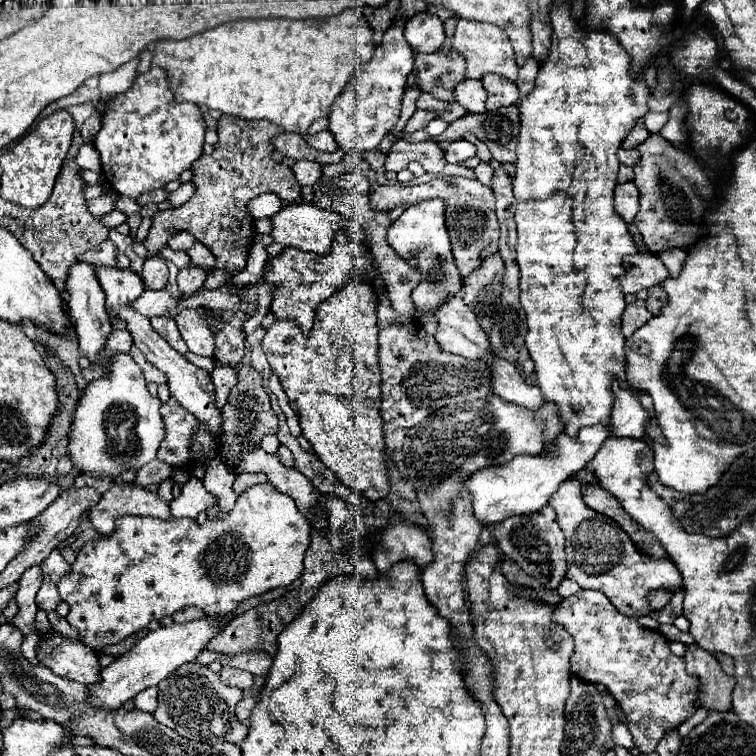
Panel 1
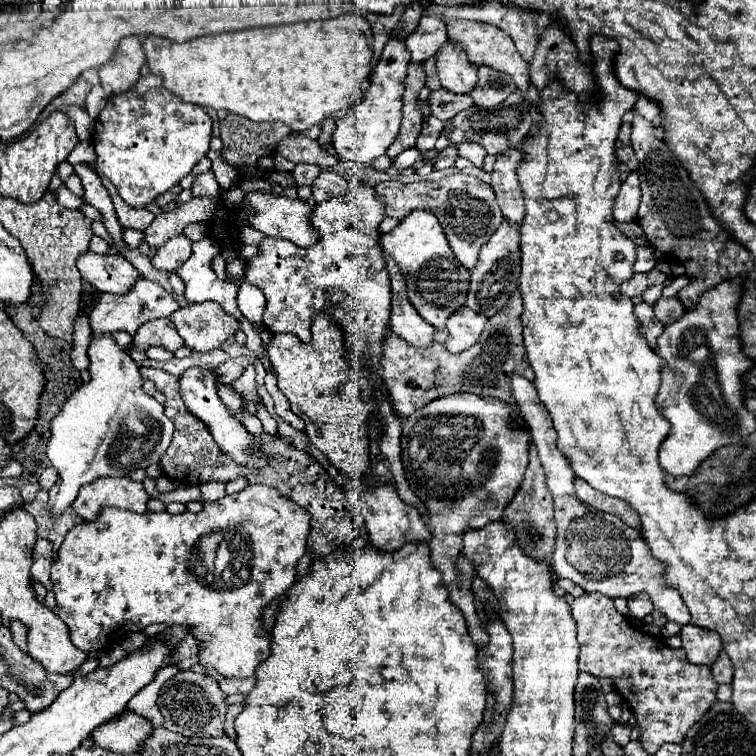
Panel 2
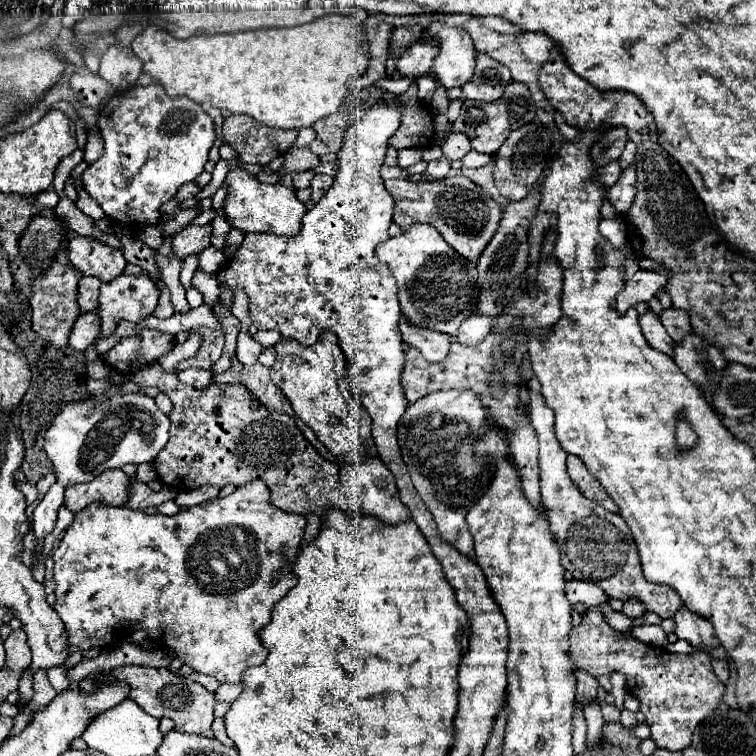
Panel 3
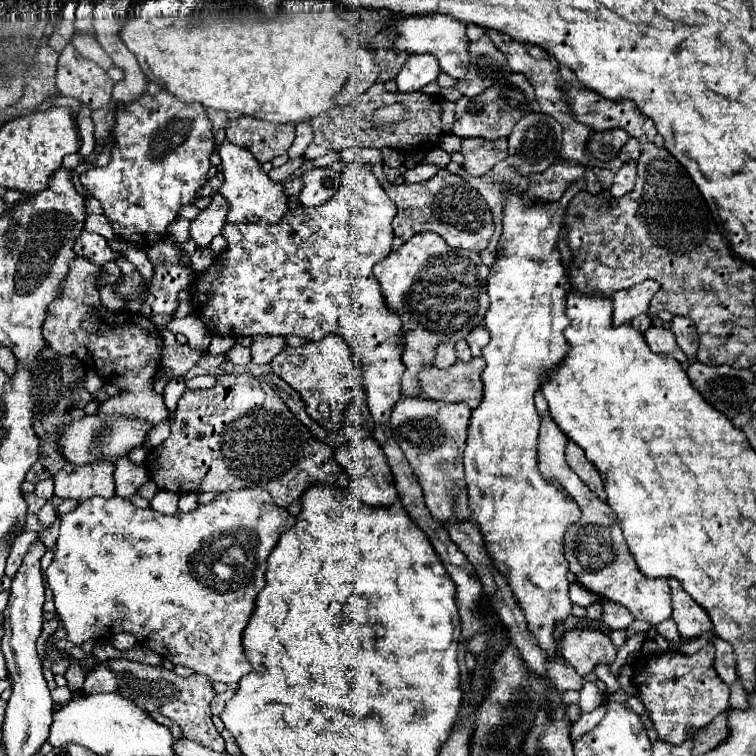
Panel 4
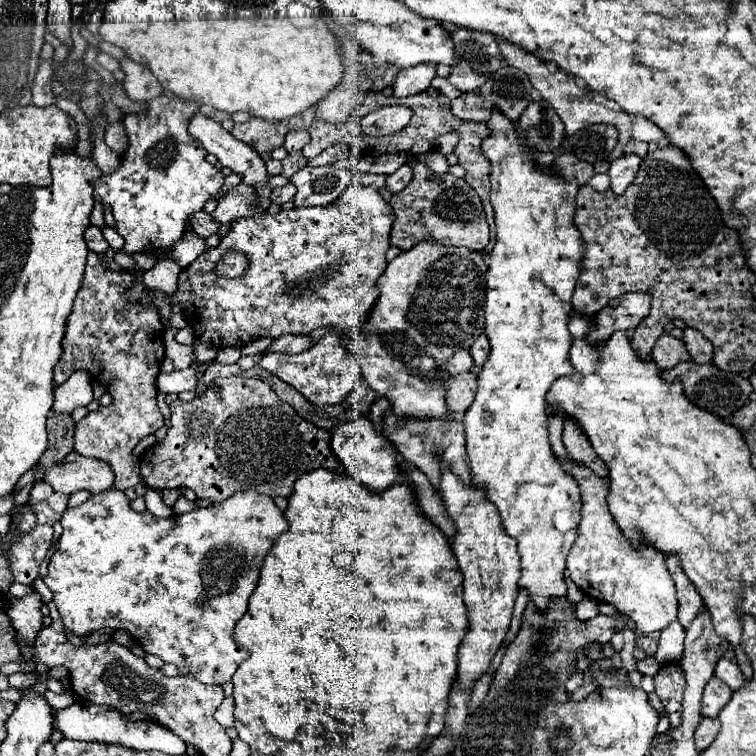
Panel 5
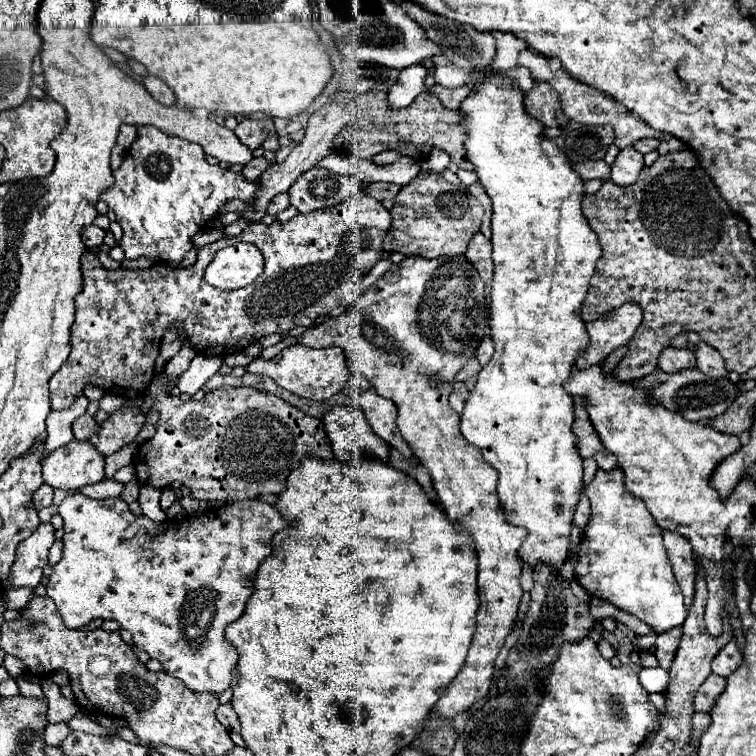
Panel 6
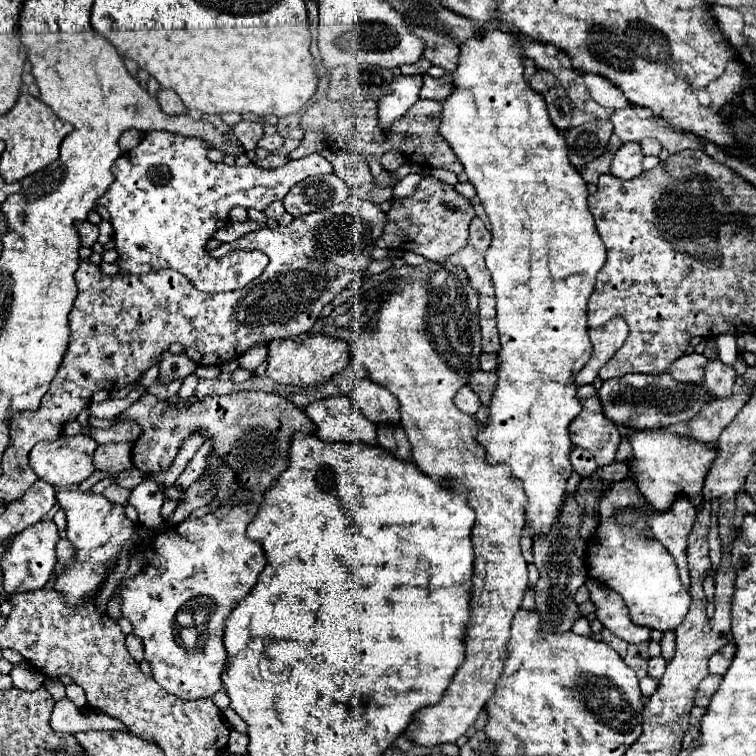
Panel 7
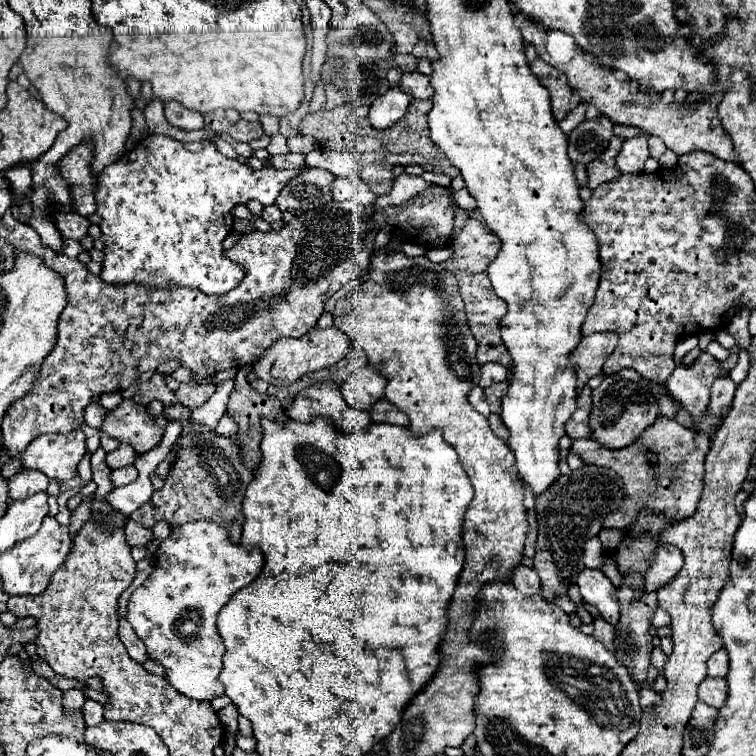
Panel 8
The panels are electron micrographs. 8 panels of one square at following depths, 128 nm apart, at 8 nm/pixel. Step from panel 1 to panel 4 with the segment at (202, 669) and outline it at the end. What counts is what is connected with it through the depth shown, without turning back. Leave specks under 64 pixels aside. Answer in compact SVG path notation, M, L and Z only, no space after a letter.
M114 658L114 660L100 662L92 672L88 672L82 690L86 694L116 692L120 696L132 698L142 710L160 712L160 714L172 718L176 724L180 724L184 738L200 742L202 746L212 748L216 752L224 752L224 738L220 736L220 732L212 724L210 700L216 694L212 690L212 680L208 680L208 676L192 674L188 678L182 678L162 666L146 666L146 664Z

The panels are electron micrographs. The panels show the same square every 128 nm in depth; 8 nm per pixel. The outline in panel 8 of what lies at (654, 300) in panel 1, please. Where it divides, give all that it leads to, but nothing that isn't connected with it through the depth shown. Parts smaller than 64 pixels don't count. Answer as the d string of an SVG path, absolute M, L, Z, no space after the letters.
M720 376L712 384L712 394L710 394L710 412L714 416L722 416L732 404L736 392L736 384L730 380L730 376Z

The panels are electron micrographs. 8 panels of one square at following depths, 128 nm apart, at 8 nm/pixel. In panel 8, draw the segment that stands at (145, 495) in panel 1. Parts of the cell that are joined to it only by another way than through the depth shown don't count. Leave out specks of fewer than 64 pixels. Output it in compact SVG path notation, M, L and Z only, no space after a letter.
M72 430L68 434L40 436L28 444L22 454L24 468L38 470L58 482L72 480L78 474L78 462L86 454L84 432Z

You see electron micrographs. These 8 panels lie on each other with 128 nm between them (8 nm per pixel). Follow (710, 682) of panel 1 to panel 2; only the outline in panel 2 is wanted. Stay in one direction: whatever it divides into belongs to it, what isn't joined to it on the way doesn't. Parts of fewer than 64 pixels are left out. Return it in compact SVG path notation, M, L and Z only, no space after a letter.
M688 624L680 632L682 650L686 652L688 662L712 666L720 654L720 636L716 632L708 632L694 624Z

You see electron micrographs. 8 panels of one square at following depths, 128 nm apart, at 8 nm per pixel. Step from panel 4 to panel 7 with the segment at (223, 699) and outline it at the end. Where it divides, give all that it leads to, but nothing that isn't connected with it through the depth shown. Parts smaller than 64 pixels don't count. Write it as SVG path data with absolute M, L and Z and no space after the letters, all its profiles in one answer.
M224 708L224 710L222 710L222 718L230 724L232 730L236 730L236 732L246 732L244 720L242 720L236 712L232 712L232 708Z

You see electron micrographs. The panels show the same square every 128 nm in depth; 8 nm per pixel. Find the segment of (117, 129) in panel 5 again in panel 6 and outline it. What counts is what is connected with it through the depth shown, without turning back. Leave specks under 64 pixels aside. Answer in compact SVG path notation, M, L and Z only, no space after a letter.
M122 124L122 126L120 126L120 132L118 132L116 144L118 144L120 148L128 150L128 148L134 144L134 140L136 140L136 128L130 126L130 124Z

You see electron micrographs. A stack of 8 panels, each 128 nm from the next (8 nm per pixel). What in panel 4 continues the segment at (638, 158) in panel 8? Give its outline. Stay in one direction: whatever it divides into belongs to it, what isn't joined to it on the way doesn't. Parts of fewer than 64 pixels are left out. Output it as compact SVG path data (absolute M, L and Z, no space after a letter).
M630 160L630 162L622 164L622 168L614 174L614 184L610 188L610 194L614 198L628 194L634 188L634 180L636 180L636 162Z

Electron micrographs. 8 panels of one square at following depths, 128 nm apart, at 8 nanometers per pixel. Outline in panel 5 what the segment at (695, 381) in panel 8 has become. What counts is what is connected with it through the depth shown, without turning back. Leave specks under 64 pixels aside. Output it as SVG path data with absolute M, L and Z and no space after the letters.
M662 334L654 348L652 348L652 360L658 364L660 370L670 370L680 362L688 362L688 350L684 348L682 340L670 336L670 334Z

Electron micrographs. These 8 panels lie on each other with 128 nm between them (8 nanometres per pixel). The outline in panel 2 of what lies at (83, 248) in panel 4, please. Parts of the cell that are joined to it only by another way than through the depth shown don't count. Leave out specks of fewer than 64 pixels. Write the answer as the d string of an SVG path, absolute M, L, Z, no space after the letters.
M86 252L78 258L78 270L82 280L98 288L100 292L124 294L132 290L132 284L142 278L142 274L122 256L112 254L94 254Z

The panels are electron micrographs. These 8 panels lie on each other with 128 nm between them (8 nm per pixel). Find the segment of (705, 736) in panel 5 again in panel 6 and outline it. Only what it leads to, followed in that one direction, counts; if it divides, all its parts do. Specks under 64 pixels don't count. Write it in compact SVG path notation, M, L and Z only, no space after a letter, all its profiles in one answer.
M696 712L694 714L694 736L700 738L708 730L708 724L710 724L710 716L704 712Z

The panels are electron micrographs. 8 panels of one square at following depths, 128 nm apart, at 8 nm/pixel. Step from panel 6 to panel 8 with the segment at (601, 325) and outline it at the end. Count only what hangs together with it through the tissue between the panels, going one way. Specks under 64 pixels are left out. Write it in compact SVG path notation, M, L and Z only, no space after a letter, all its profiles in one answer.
M598 332L582 338L582 344L576 348L576 352L572 352L570 358L578 366L578 392L602 370L602 364L614 352L616 344L618 336L614 332Z

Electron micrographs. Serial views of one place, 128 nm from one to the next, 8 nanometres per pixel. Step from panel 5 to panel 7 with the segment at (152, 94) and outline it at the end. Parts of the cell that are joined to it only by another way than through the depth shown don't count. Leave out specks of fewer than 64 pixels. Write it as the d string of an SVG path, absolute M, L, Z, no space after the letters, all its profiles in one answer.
M160 88L158 94L156 94L156 98L158 98L160 108L162 108L166 114L180 114L180 112L186 112L182 100L180 100L178 94L172 92L172 90L164 90L164 88Z

